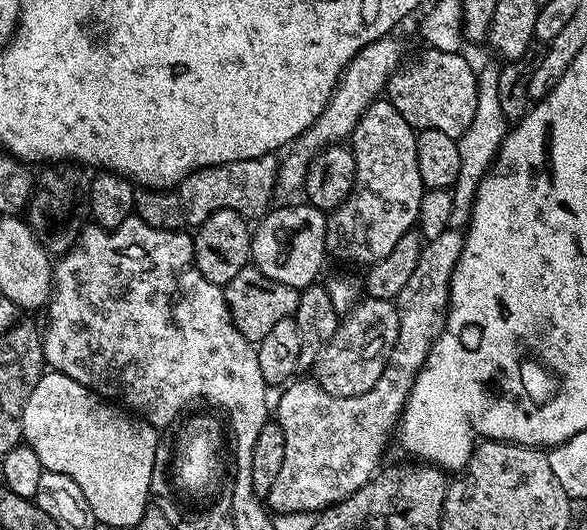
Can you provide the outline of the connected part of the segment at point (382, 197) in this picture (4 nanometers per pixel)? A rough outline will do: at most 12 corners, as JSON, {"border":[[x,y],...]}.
{"border":[[385,99],[348,138],[356,175],[326,251],[369,267],[418,224],[416,130]]}

